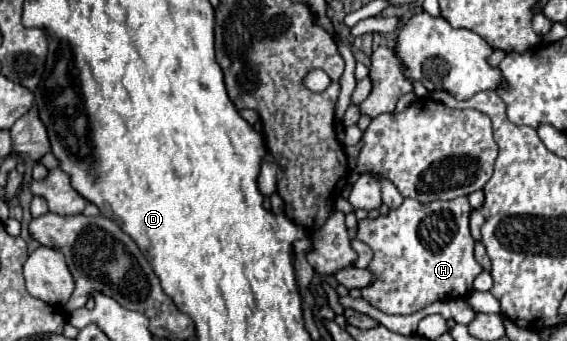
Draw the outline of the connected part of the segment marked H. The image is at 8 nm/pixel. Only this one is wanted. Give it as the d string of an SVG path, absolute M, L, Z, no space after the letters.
M457 197L453 201L433 201L433 203L419 203L415 199L405 199L403 205L399 209L389 211L387 217L359 221L357 239L371 247L373 261L369 265L369 271L377 277L373 285L361 291L363 299L387 315L409 315L421 311L423 307L431 305L437 299L457 299L471 293L473 279L483 269L473 255L475 241L469 233L469 213L471 207L467 197Z

